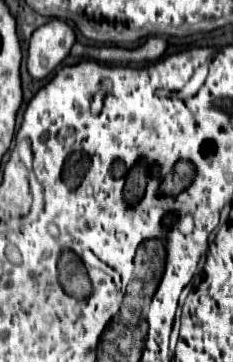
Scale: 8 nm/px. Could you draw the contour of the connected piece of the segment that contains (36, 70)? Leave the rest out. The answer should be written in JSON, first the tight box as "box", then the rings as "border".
{"box":[26,20,74,80],"border":[[[50,20],[40,26],[28,44],[26,68],[34,80],[42,80],[68,56],[74,44],[74,30],[64,20]]]}

